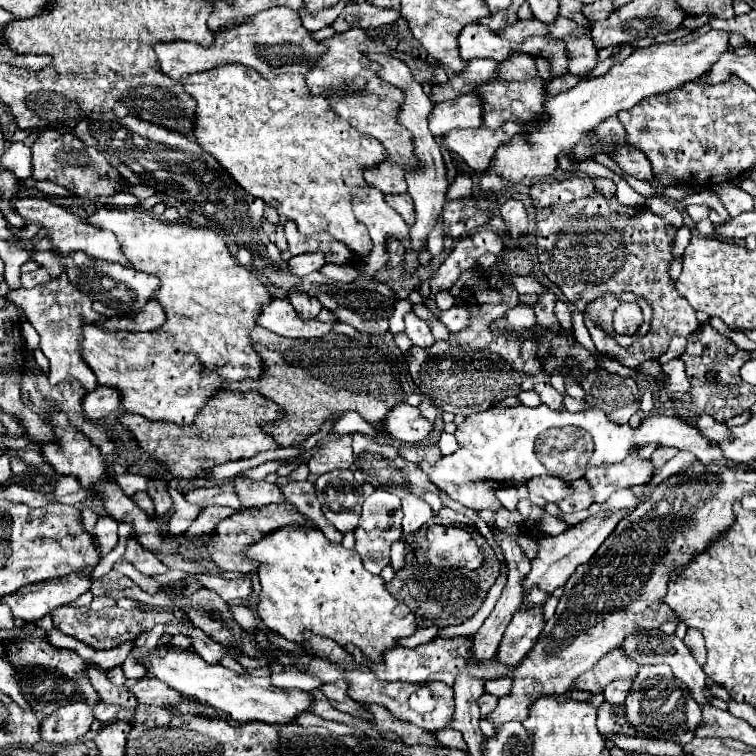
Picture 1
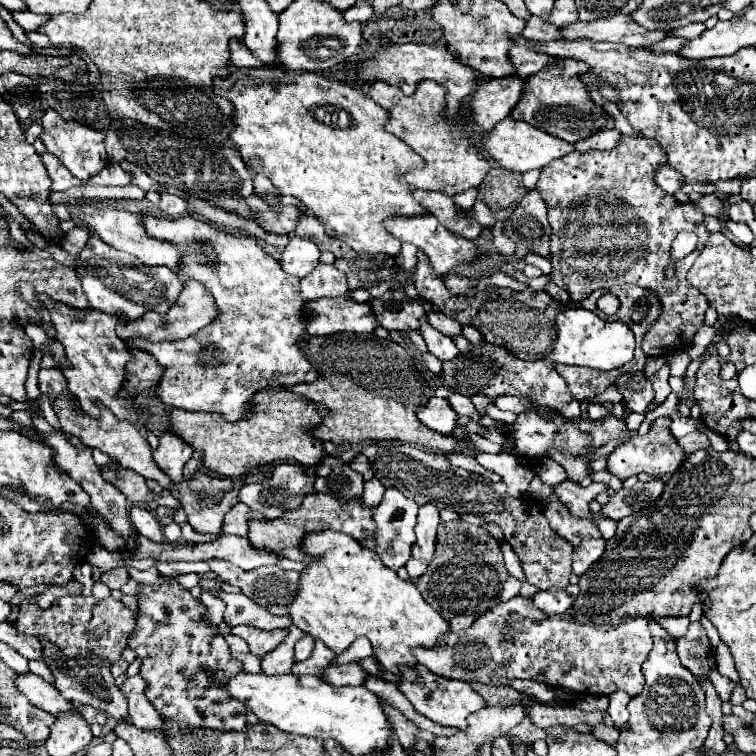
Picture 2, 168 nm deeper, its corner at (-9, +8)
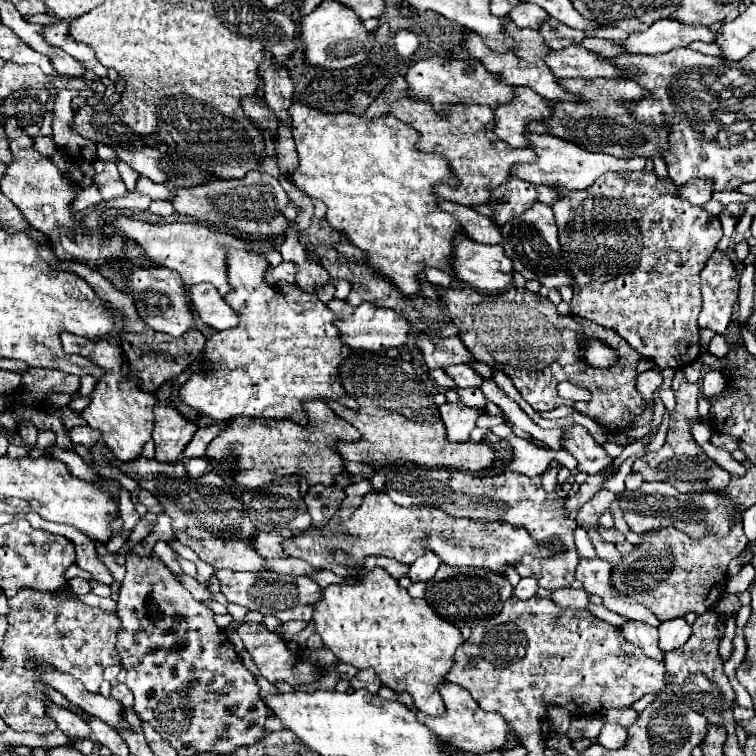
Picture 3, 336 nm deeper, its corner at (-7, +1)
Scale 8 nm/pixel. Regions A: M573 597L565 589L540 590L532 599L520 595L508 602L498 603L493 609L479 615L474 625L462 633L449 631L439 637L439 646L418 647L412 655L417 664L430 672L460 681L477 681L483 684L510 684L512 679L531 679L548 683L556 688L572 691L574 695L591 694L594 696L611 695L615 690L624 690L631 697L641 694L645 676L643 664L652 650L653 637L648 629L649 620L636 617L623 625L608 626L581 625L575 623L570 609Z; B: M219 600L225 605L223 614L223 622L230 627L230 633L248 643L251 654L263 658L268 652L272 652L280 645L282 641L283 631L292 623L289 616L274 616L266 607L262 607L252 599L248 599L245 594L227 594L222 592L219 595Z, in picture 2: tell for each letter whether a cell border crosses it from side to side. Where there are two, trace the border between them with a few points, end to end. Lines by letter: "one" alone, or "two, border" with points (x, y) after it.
A: two, border (531, 599), (531, 602), (542, 612), (548, 614), (569, 612)
B: two, border (230, 627), (234, 624), (247, 623), (261, 629), (279, 628), (282, 631)

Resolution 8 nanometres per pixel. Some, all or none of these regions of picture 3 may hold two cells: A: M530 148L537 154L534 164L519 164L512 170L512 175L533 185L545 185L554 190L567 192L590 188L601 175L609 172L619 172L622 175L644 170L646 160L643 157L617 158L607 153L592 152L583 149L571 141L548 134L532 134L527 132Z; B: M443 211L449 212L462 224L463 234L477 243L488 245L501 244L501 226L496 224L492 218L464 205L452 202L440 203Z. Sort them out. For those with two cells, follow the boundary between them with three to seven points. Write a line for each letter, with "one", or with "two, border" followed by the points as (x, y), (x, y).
A: one
B: one

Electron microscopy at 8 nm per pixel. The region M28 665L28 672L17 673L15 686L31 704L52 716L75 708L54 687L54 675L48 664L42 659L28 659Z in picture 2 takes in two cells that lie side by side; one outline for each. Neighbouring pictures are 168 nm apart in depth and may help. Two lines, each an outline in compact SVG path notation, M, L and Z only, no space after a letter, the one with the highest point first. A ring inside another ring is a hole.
M28 659L29 671L33 674L40 676L40 678L44 678L46 682L50 682L54 684L54 675L52 675L52 671L48 664L41 660L36 659Z
M30 671L17 673L15 686L31 704L40 708L44 713L52 714L52 716L75 708L72 703L63 698L54 684L46 682L44 678L40 678Z

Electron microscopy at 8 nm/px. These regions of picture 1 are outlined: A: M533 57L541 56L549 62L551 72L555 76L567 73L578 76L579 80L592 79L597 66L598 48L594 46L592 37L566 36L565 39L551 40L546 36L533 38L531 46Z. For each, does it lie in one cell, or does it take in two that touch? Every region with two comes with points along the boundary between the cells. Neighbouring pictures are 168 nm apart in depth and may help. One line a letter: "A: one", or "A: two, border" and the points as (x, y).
A: two, border (564, 39), (565, 51), (569, 59), (569, 72)

